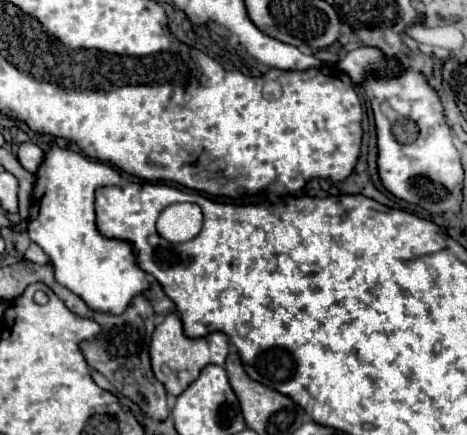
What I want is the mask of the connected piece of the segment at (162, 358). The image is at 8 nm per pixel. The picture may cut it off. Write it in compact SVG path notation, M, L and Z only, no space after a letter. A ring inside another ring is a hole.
M170 313L154 331L152 343L150 343L150 361L152 361L152 371L156 379L166 387L166 393L178 397L186 387L198 379L200 371L214 363L214 365L224 365L224 359L228 355L228 337L220 331L210 333L206 337L198 339L188 339L182 333L182 321L176 313Z

